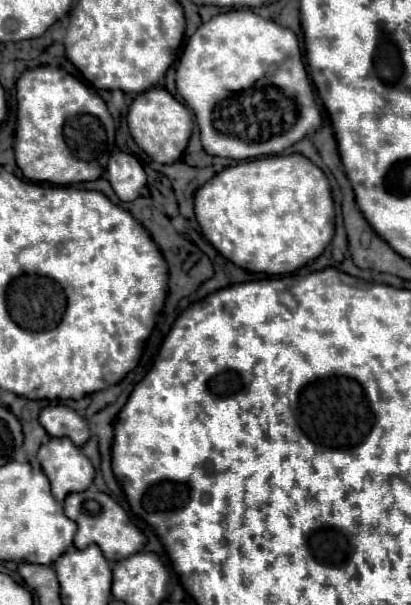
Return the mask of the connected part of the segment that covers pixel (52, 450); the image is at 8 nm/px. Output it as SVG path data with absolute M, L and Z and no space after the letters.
M67 437L49 439L41 445L37 459L57 501L63 501L69 493L85 491L93 483L95 469L91 461Z

